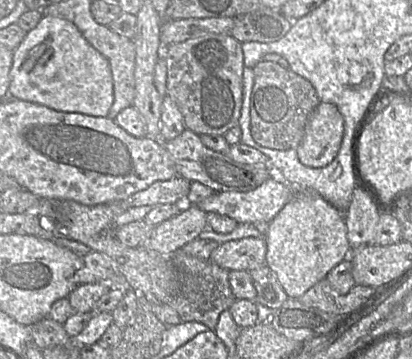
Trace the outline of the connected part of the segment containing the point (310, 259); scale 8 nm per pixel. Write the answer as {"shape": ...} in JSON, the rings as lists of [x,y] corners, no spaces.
{"shape":[[[301,190],[269,223],[265,236],[266,264],[276,274],[288,297],[298,299],[344,259],[350,244],[344,214],[314,190]]]}

